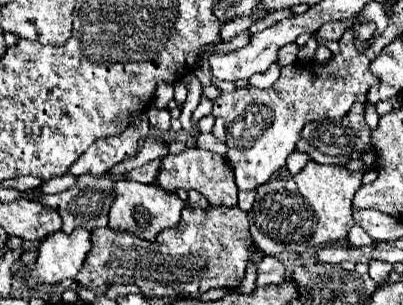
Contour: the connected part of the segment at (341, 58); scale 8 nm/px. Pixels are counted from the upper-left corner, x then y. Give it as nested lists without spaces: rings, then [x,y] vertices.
[[[351,29],[345,31],[339,45],[339,55],[331,57],[325,65],[313,61],[293,63],[281,67],[279,79],[267,89],[247,85],[213,99],[213,115],[225,121],[227,159],[233,165],[239,191],[257,189],[285,165],[307,121],[343,117],[353,103],[365,103],[369,87],[377,83],[369,71],[371,61],[355,49]]]

